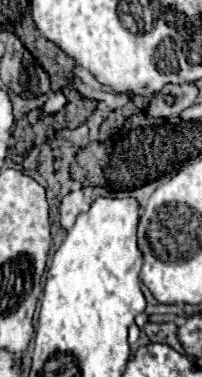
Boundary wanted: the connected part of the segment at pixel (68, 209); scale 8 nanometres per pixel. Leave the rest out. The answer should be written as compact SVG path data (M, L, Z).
M74 191L74 193L66 195L64 201L62 201L62 205L60 205L60 225L62 225L62 229L68 231L74 225L76 217L80 213L88 211L88 209L90 209L90 205L86 203L82 191Z

